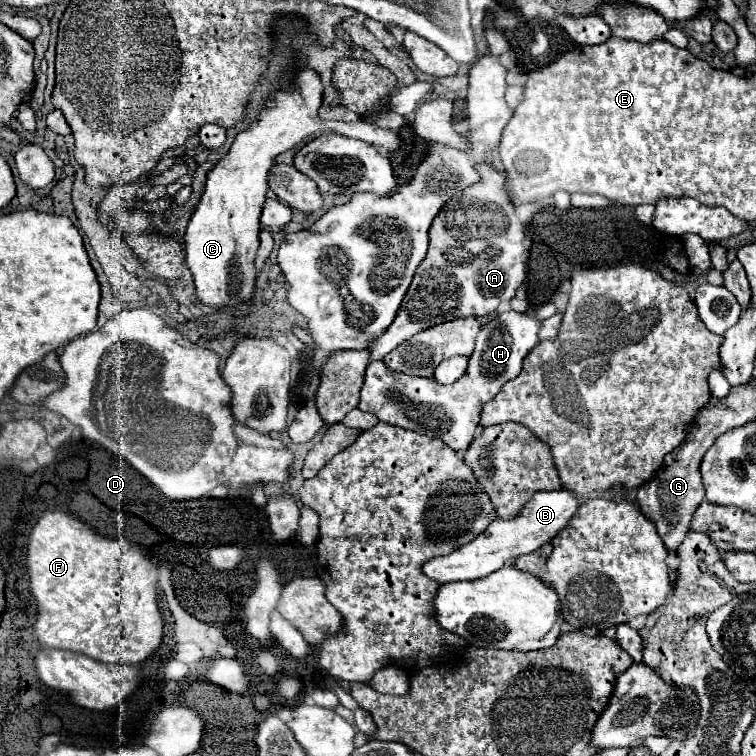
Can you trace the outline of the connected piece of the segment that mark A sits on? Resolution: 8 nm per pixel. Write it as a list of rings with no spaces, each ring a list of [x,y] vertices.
[[[489,164],[475,168],[481,180],[451,196],[447,206],[435,216],[429,232],[429,252],[419,264],[411,288],[403,298],[395,322],[369,344],[371,360],[383,360],[401,342],[429,326],[461,316],[485,316],[515,296],[527,272],[527,250],[523,246],[525,228],[515,218],[513,204],[503,188],[503,176]]]

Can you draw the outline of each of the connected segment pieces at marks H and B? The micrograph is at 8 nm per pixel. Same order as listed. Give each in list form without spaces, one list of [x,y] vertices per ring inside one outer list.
[[[507,310],[497,314],[491,322],[487,322],[481,332],[477,334],[477,346],[475,352],[469,358],[469,366],[467,372],[463,374],[463,378],[459,378],[455,384],[451,386],[441,386],[431,378],[417,378],[417,376],[407,376],[403,372],[391,372],[385,362],[371,362],[367,366],[367,378],[365,378],[365,386],[361,390],[361,396],[365,396],[367,400],[373,398],[373,414],[387,424],[393,426],[401,426],[401,428],[409,428],[427,436],[437,436],[449,444],[455,452],[465,452],[475,436],[477,424],[479,424],[479,412],[483,408],[483,404],[487,400],[491,400],[495,396],[495,392],[499,392],[499,388],[515,378],[523,366],[523,358],[529,354],[529,350],[533,350],[539,344],[539,328],[541,328],[541,320],[535,314],[527,314],[527,312],[515,312],[515,310]]]
[[[561,486],[559,490],[535,492],[531,500],[519,510],[517,516],[513,516],[511,520],[499,520],[499,518],[493,520],[493,524],[483,534],[479,534],[473,542],[457,548],[447,556],[429,560],[423,566],[423,572],[429,578],[437,580],[439,584],[485,578],[491,572],[503,568],[505,564],[511,564],[515,558],[535,552],[543,544],[549,544],[571,522],[571,516],[575,516],[577,508],[579,508],[579,500],[575,492],[571,492],[565,486]]]

